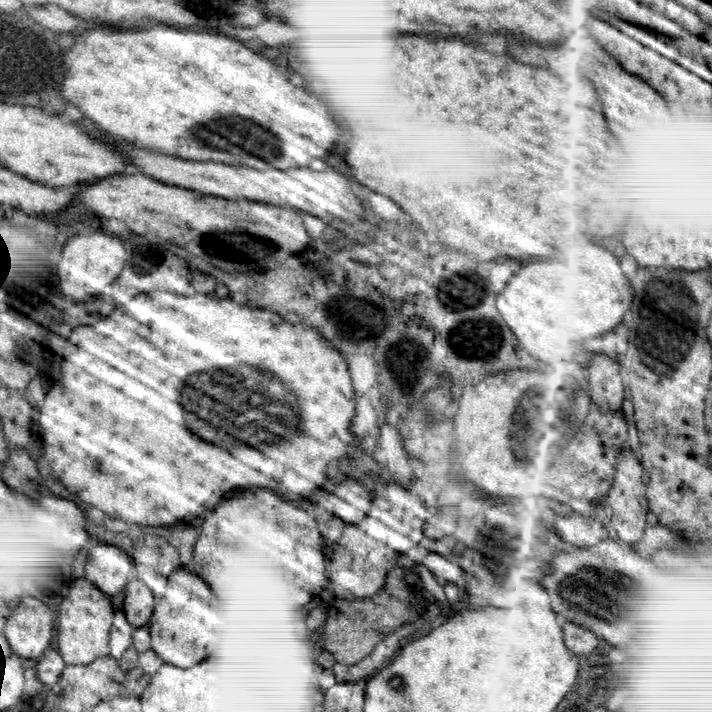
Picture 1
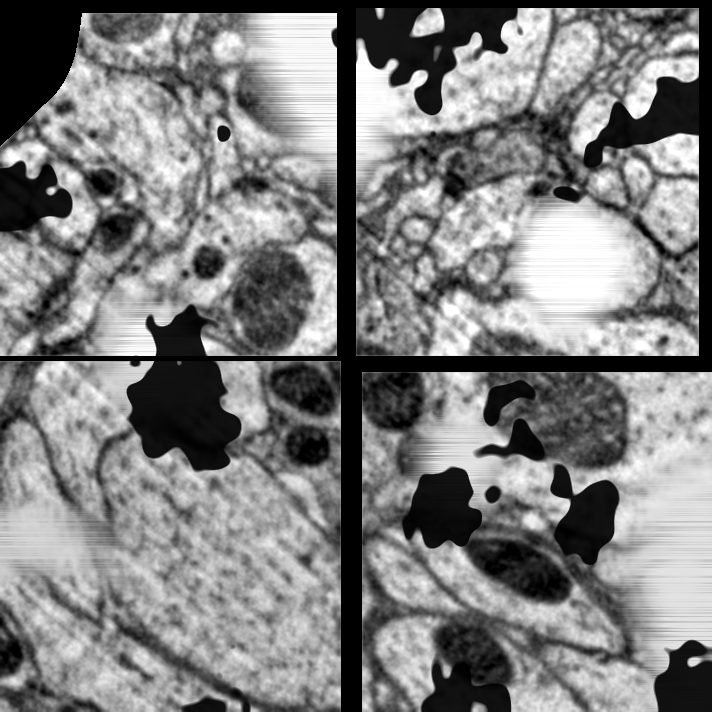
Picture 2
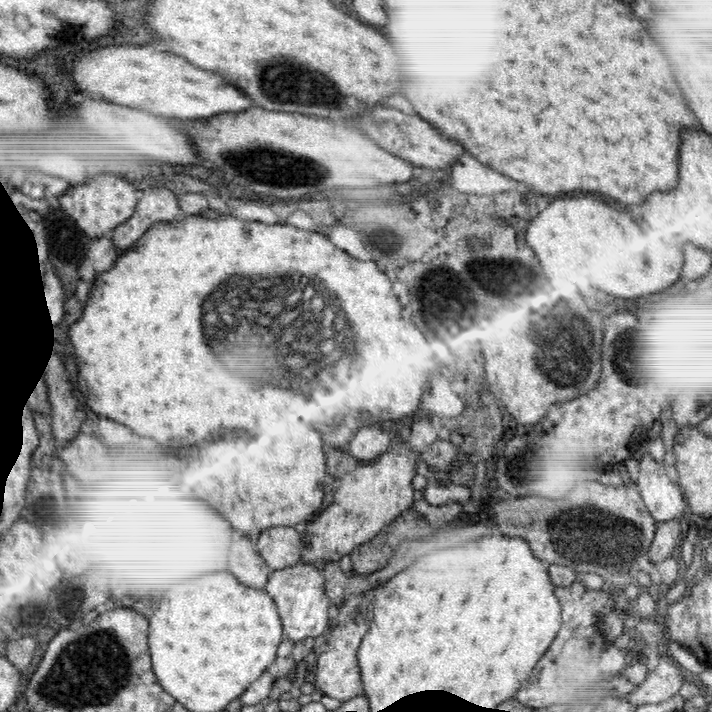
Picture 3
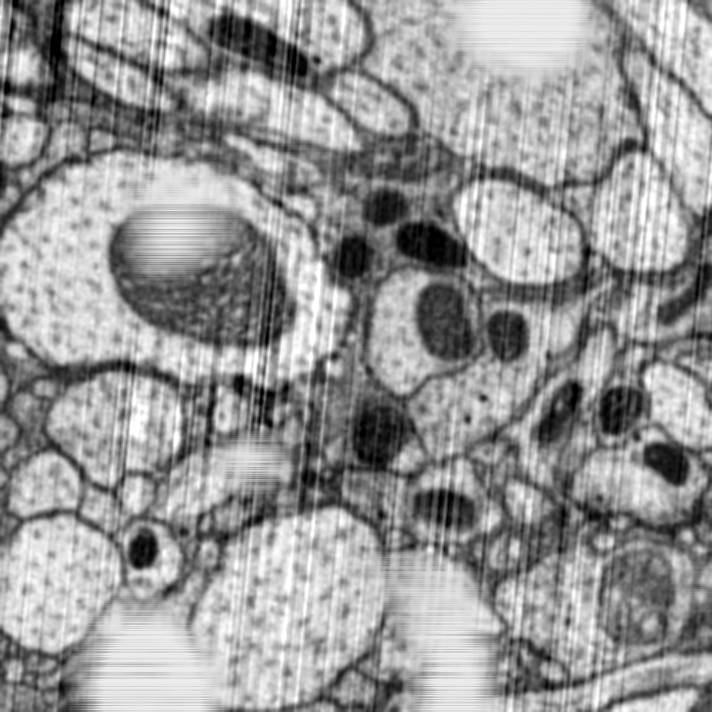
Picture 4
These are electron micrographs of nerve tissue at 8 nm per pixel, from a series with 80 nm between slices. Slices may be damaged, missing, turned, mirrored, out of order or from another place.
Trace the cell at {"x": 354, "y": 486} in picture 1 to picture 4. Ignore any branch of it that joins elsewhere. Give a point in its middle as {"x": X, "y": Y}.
{"x": 231, "y": 414}

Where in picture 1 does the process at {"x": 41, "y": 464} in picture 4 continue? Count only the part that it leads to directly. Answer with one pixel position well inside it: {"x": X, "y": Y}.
{"x": 186, "y": 626}

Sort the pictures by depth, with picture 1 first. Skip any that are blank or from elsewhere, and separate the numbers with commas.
1, 2, 3, 4

